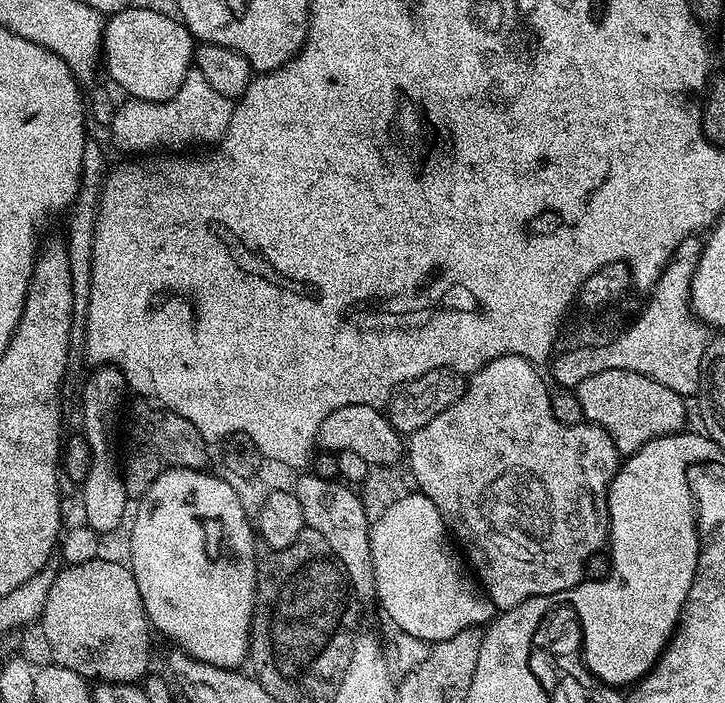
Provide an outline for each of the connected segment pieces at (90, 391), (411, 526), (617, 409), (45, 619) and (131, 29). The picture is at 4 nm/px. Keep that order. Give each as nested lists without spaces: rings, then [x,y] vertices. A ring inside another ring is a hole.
[[[100,366],[95,369],[96,373],[93,374],[92,377],[85,379],[83,381],[83,407],[84,407],[84,416],[85,416],[85,422],[84,422],[84,429],[82,431],[82,434],[86,438],[86,442],[90,446],[90,450],[92,451],[92,461],[90,462],[90,474],[86,479],[84,479],[84,483],[82,485],[82,491],[84,491],[84,516],[83,519],[86,521],[89,528],[92,528],[95,530],[95,532],[99,532],[101,534],[107,534],[107,532],[112,532],[115,530],[116,527],[119,526],[120,523],[124,520],[124,511],[127,510],[127,508],[130,508],[130,501],[128,499],[128,496],[126,494],[126,486],[123,485],[123,475],[122,475],[122,468],[121,465],[118,463],[118,456],[116,460],[116,423],[121,423],[122,420],[122,414],[120,418],[120,407],[124,404],[124,392],[126,393],[126,385],[124,382],[124,376],[120,371],[118,371],[116,368],[111,366]]]
[[[405,494],[378,519],[371,521],[370,550],[374,562],[376,600],[384,607],[385,614],[397,624],[395,627],[399,631],[414,634],[414,638],[435,642],[454,638],[458,630],[487,625],[497,615],[497,608],[478,587],[477,581],[462,563],[458,552],[456,557],[451,543],[453,544],[453,541],[442,514],[438,514],[438,506],[434,506],[430,498],[419,494]]]
[[[607,370],[593,374],[574,391],[578,402],[582,402],[584,420],[606,430],[617,452],[624,458],[632,456],[654,438],[672,436],[681,431],[688,416],[685,397],[662,382],[633,370]]]
[[[104,559],[69,564],[55,573],[44,610],[40,613],[38,628],[49,642],[51,659],[66,670],[74,670],[74,674],[89,682],[140,684],[152,664],[154,629],[142,606],[142,594],[138,594],[138,582],[134,582],[131,567],[127,563]]]
[[[130,6],[107,17],[102,37],[102,68],[114,83],[124,88],[144,88],[143,99],[150,102],[170,100],[178,94],[194,64],[194,37],[182,22],[172,19],[171,15],[155,10],[142,14]]]

